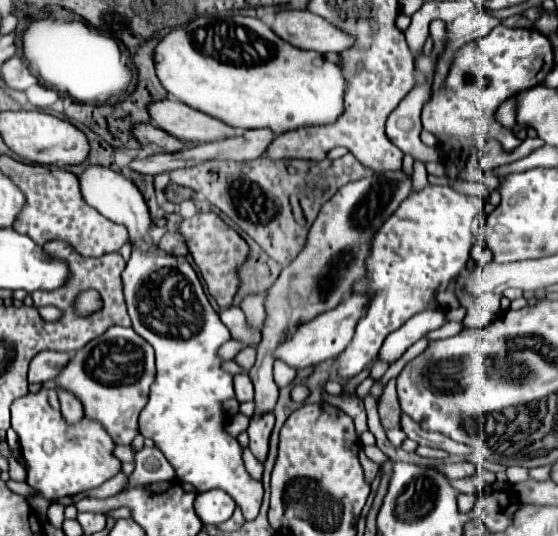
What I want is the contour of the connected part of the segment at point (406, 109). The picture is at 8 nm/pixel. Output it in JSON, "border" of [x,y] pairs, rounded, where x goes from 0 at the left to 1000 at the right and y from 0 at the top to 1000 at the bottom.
{"border":[[[769,157],[744,160],[694,220],[694,254],[726,287],[758,302],[790,302],[787,276],[769,276],[751,261],[754,201],[772,183]]]}

